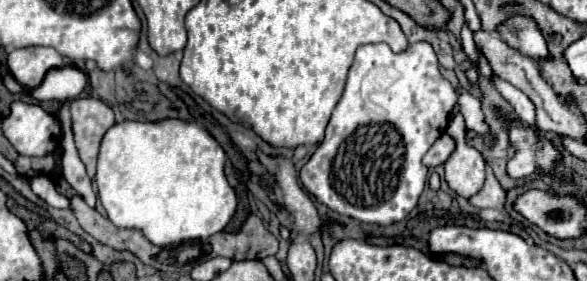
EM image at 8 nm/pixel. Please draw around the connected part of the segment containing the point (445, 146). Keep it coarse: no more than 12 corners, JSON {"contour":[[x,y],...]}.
{"contour":[[442,134],[428,154],[424,166],[444,164],[454,150],[454,140]]}

